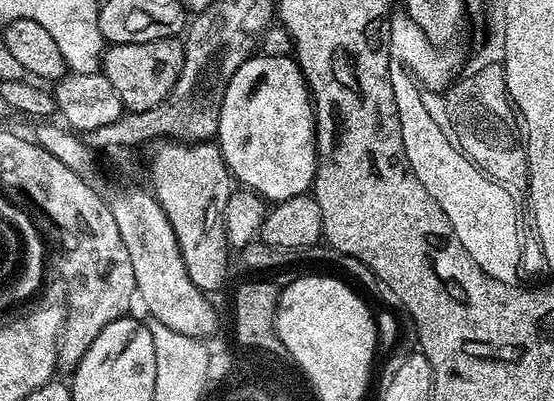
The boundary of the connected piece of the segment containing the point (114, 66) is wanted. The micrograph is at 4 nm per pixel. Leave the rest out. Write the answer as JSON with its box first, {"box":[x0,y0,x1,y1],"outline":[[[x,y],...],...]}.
{"box":[102,37,184,112],"outline":[[[179,37],[159,38],[142,44],[112,44],[103,51],[102,73],[118,94],[125,111],[146,112],[158,105],[176,84],[181,81],[184,71],[184,43]]]}

